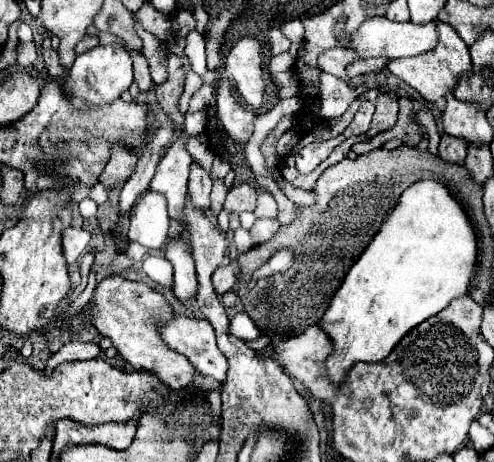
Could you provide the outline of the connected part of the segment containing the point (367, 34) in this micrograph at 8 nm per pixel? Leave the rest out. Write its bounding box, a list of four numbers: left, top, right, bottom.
[348,17,436,59]

